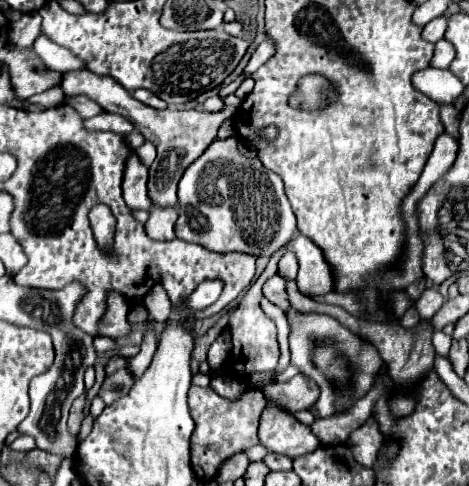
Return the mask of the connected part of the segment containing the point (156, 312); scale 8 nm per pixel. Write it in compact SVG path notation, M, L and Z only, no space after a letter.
M156 284L143 300L153 320L165 323L171 312L172 305L164 288L160 284Z

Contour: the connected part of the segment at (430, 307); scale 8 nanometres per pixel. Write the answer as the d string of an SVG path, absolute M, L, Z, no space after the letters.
M427 288L422 293L420 299L416 302L416 309L422 319L430 319L442 307L445 298L434 289Z

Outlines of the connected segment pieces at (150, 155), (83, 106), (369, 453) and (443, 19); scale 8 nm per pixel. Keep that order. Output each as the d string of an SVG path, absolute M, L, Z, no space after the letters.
M144 144L144 146L140 146L136 150L136 154L140 156L140 160L142 160L144 166L150 166L154 162L154 158L156 158L156 148L152 144Z
M74 96L74 98L68 98L66 102L70 102L84 118L92 118L92 116L102 112L102 108L94 100L90 100L88 96Z
M368 418L364 426L354 430L350 434L348 446L352 448L352 454L356 456L356 460L360 460L360 464L364 464L366 468L372 468L376 462L376 454L382 446L382 434L378 430L376 420Z
M440 16L440 18L434 18L432 22L428 22L428 24L424 26L424 38L426 38L428 42L440 40L442 34L446 32L446 28L448 28L448 18L450 18L450 16Z

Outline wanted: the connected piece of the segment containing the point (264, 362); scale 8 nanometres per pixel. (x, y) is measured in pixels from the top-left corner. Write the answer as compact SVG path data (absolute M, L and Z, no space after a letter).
M264 272L246 292L238 308L230 314L230 334L232 334L232 350L226 360L226 368L230 368L238 376L248 376L250 372L262 372L262 370L274 370L280 358L280 348L276 340L276 326L274 322L260 310L260 298L262 298L262 284L274 276L274 272Z

